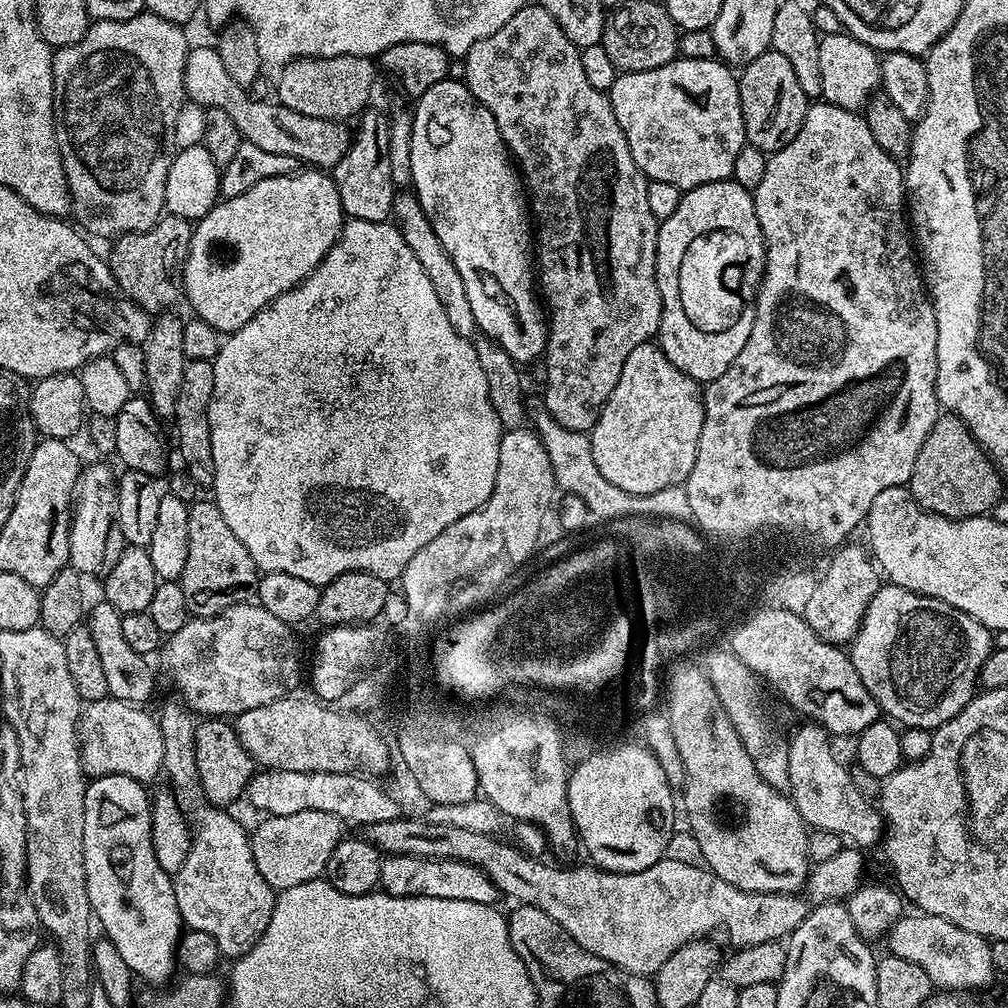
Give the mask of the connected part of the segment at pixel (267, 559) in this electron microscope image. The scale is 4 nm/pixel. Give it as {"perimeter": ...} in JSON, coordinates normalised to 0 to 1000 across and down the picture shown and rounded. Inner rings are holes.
{"perimeter":[[[346,217],[337,230],[337,237],[325,249],[321,259],[297,284],[289,286],[275,298],[269,298],[256,313],[248,315],[248,319],[244,319],[244,323],[229,330],[219,340],[210,361],[212,387],[207,401],[207,423],[210,428],[208,438],[211,438],[212,476],[208,484],[211,489],[214,488],[212,498],[216,502],[216,506],[220,506],[220,514],[224,514],[224,519],[228,522],[228,526],[232,526],[236,538],[240,538],[240,542],[244,542],[244,546],[248,546],[248,554],[252,554],[255,564],[259,568],[292,569],[292,573],[300,573],[300,577],[308,577],[314,581],[325,579],[331,573],[344,567],[370,567],[380,575],[396,576],[400,572],[407,554],[411,554],[411,550],[415,550],[415,546],[419,546],[419,542],[423,542],[423,538],[431,538],[431,534],[435,534],[435,530],[438,530],[438,526],[442,526],[442,522],[454,518],[454,514],[477,504],[490,486],[490,474],[494,470],[494,442],[498,432],[498,422],[494,411],[491,410],[490,403],[487,402],[486,393],[483,391],[482,372],[478,369],[477,360],[474,359],[474,351],[471,349],[469,338],[456,333],[454,327],[446,321],[446,315],[442,315],[442,308],[438,304],[438,300],[435,300],[435,292],[431,292],[431,280],[427,280],[423,268],[419,268],[418,261],[404,244],[392,221],[372,222],[362,218]]]}

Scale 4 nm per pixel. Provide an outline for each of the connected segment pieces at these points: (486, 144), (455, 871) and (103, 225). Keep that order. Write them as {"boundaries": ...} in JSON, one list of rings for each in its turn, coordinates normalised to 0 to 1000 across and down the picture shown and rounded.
{"boundaries":[[[[445,77],[435,81],[435,85],[427,85],[427,89],[423,89],[423,93],[419,93],[412,100],[413,111],[408,112],[409,117],[409,136],[407,137],[407,169],[409,170],[409,181],[408,186],[411,188],[411,193],[413,194],[415,200],[419,204],[419,208],[423,212],[423,216],[426,217],[427,224],[431,226],[431,231],[435,234],[436,240],[441,245],[442,252],[445,256],[449,258],[450,264],[454,264],[454,272],[458,272],[458,284],[462,284],[462,296],[466,296],[466,308],[470,308],[470,315],[472,316],[472,324],[481,334],[488,336],[502,347],[502,350],[512,358],[516,363],[521,363],[521,361],[528,361],[537,356],[540,352],[540,346],[544,343],[544,322],[542,320],[542,310],[538,305],[537,299],[534,297],[532,299],[532,294],[528,291],[528,282],[530,286],[530,218],[526,213],[526,198],[522,193],[522,184],[518,178],[517,172],[514,170],[513,164],[510,162],[509,156],[506,154],[504,146],[500,144],[500,138],[498,133],[494,129],[494,121],[490,121],[490,113],[486,113],[486,109],[482,109],[482,105],[478,105],[478,101],[474,101],[470,96],[468,96],[468,90],[464,87],[463,83],[457,81],[455,78]]],[[[382,848],[377,855],[376,880],[388,889],[422,889],[423,891],[454,891],[475,897],[493,896],[498,886],[477,861],[457,853],[432,853],[418,849]]],[[[144,10],[133,18],[97,20],[88,23],[85,34],[81,34],[81,38],[77,42],[73,42],[64,48],[55,49],[52,58],[52,80],[54,81],[56,136],[65,169],[65,181],[71,193],[70,213],[75,214],[76,219],[74,218],[74,221],[84,231],[92,230],[95,234],[114,236],[123,234],[127,230],[144,230],[146,226],[154,224],[159,215],[164,213],[165,173],[169,169],[169,161],[173,154],[173,117],[177,117],[177,109],[185,101],[183,66],[187,61],[188,43],[187,44],[187,36],[183,32],[186,31],[180,25],[165,22],[165,18],[157,18],[151,12]]]]}

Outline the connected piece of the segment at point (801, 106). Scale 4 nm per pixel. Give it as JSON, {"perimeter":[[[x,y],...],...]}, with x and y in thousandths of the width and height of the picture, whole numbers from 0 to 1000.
{"perimeter":[[[765,50],[752,54],[748,62],[737,64],[732,82],[739,140],[760,153],[784,145],[784,141],[788,141],[788,133],[796,129],[796,117],[800,117],[804,96],[792,82],[792,76],[788,74],[783,60]]]}

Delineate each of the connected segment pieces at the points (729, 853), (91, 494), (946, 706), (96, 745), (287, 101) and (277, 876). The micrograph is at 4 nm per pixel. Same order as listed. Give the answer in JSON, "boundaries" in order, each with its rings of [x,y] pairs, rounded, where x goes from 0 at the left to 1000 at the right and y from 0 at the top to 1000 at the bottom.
{"boundaries":[[[[675,657],[661,673],[662,719],[672,737],[673,748],[679,757],[677,802],[683,805],[682,820],[696,841],[696,851],[702,862],[712,871],[732,879],[741,885],[788,885],[793,886],[802,876],[804,854],[802,852],[803,820],[796,808],[792,808],[785,789],[762,779],[749,763],[737,734],[729,723],[720,704],[714,699],[712,688],[699,664],[692,658]]],[[[97,458],[101,460],[91,460],[82,465],[81,468],[81,479],[78,481],[77,484],[77,491],[74,493],[73,496],[73,503],[71,505],[71,521],[67,524],[67,560],[74,567],[80,569],[86,569],[86,567],[93,567],[93,569],[99,567],[99,563],[101,562],[101,554],[105,550],[105,530],[109,530],[109,526],[113,523],[113,509],[115,507],[115,481],[117,479],[117,472],[116,469],[113,467],[110,468],[109,465],[103,461],[103,458]]],[[[878,578],[857,606],[857,615],[843,640],[843,650],[855,681],[863,685],[878,711],[897,722],[928,724],[942,716],[964,694],[974,661],[986,645],[985,630],[983,623],[931,593],[912,591],[890,579]]],[[[92,694],[82,699],[77,715],[79,759],[87,772],[125,768],[140,776],[160,769],[163,760],[163,740],[158,713],[147,707],[146,701],[127,698],[124,694]]],[[[328,56],[327,58],[300,58],[289,60],[277,68],[278,76],[272,79],[272,95],[288,109],[296,109],[296,113],[308,113],[308,117],[323,117],[344,120],[345,115],[353,115],[365,103],[369,90],[373,87],[373,67],[367,56]]],[[[302,804],[293,808],[266,810],[249,828],[250,846],[257,866],[272,883],[282,884],[288,879],[316,872],[324,862],[331,839],[341,832],[343,818],[317,804]]]]}

